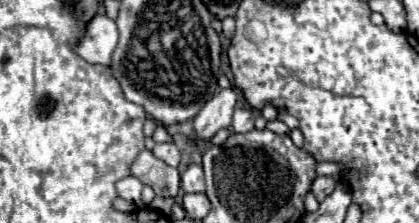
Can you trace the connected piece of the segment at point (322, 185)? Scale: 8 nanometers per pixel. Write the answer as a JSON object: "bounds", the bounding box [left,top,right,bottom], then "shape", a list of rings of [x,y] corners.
{"bounds":[311,176,335,202],"shape":[[[317,176],[315,182],[313,182],[313,188],[311,192],[315,194],[315,198],[322,202],[325,198],[333,192],[335,188],[335,180],[329,178],[329,176]]]}

